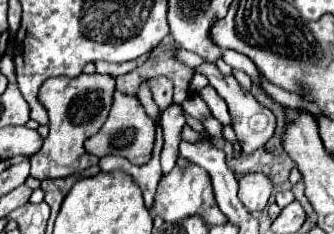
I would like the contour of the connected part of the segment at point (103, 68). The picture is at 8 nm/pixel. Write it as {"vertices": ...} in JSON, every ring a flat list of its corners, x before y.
{"vertices":[[151,52,149,54,143,54,139,60,131,60,131,62,123,62,123,64,111,64,111,62,95,62,95,66,97,66,97,72,99,74,109,74,109,76,121,76,121,74,127,74,127,72,131,72,131,70,135,70,139,64,143,64,145,60,147,60,147,56,151,56]]}

